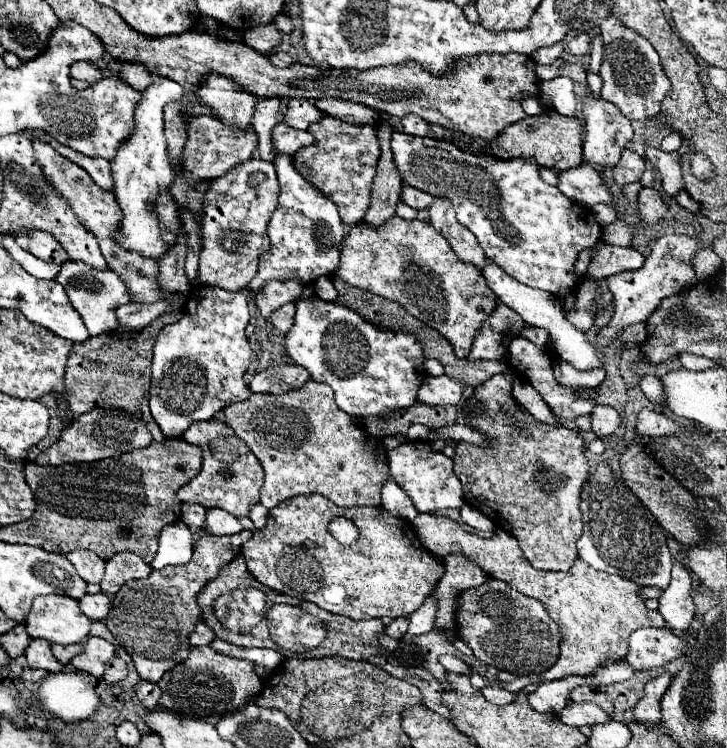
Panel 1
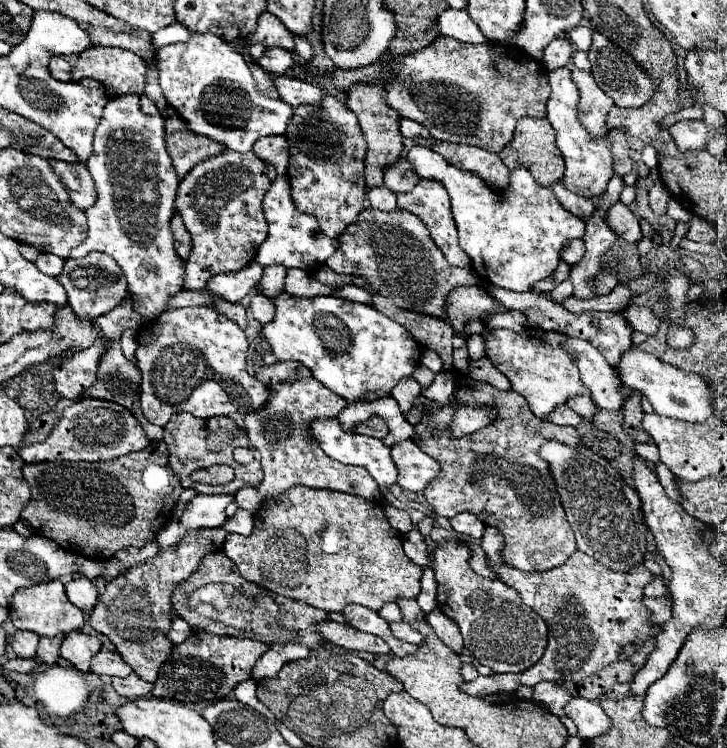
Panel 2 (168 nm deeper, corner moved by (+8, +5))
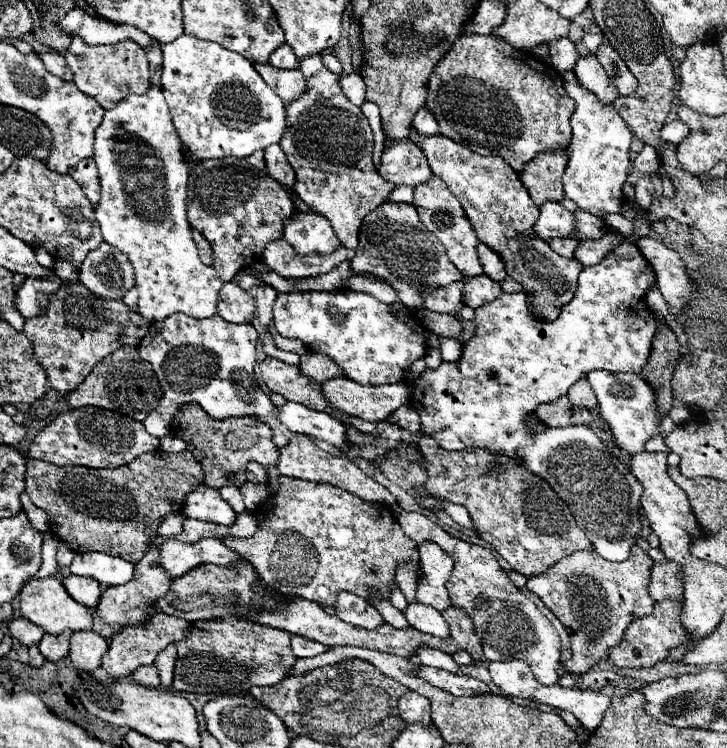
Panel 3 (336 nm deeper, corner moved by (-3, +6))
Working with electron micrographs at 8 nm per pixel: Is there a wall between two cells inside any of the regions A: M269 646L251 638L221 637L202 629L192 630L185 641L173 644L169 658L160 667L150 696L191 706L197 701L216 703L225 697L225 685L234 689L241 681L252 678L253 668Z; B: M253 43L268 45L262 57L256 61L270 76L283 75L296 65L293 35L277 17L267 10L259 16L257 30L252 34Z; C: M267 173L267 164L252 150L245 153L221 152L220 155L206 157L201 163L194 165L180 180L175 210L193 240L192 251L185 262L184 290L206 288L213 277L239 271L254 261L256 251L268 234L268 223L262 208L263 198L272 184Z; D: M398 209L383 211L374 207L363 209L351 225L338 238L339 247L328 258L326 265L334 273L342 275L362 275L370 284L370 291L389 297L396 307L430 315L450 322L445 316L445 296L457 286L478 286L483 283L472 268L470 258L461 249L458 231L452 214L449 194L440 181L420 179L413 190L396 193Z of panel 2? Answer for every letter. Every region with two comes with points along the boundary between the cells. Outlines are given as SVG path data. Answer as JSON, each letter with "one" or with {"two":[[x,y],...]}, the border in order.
{"A":"one","B":{"two":[[268,45],[273,44],[284,47],[291,54]]},"C":"one","D":{"two":[[398,208],[412,212],[422,222],[430,238],[449,263],[455,266],[471,266]]}}

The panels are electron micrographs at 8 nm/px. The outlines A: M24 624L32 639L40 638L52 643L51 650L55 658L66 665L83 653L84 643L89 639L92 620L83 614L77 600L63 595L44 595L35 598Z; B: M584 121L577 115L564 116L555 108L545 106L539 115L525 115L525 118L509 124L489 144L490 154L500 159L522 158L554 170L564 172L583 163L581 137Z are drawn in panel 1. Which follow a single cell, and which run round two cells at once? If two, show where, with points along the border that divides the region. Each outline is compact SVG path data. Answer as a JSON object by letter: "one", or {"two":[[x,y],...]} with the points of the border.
{"A":{"two":[[52,643],[68,643],[83,643]]},"B":"one"}

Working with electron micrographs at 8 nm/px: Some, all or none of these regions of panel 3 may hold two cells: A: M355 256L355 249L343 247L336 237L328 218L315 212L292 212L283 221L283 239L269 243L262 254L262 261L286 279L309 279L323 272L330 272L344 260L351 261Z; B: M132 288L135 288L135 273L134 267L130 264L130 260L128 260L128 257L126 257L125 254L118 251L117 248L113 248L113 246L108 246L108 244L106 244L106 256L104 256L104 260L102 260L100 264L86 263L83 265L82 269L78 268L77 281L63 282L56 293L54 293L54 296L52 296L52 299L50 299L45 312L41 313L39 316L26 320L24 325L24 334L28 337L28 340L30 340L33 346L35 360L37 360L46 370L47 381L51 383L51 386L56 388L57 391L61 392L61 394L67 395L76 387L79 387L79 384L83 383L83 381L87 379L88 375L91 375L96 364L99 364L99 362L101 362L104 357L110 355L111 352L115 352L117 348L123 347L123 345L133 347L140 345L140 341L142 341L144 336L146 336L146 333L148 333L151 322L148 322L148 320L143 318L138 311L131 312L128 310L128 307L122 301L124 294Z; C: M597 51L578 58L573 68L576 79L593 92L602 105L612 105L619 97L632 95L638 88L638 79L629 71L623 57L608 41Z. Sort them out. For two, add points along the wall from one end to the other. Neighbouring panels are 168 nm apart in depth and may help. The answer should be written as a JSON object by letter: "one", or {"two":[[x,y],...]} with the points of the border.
{"A":{"two":[[282,239],[301,254],[329,255],[342,247]]},"B":{"two":[[77,281],[96,296],[103,299],[121,300]]},"C":{"two":[[595,54],[595,58],[620,96]]}}

